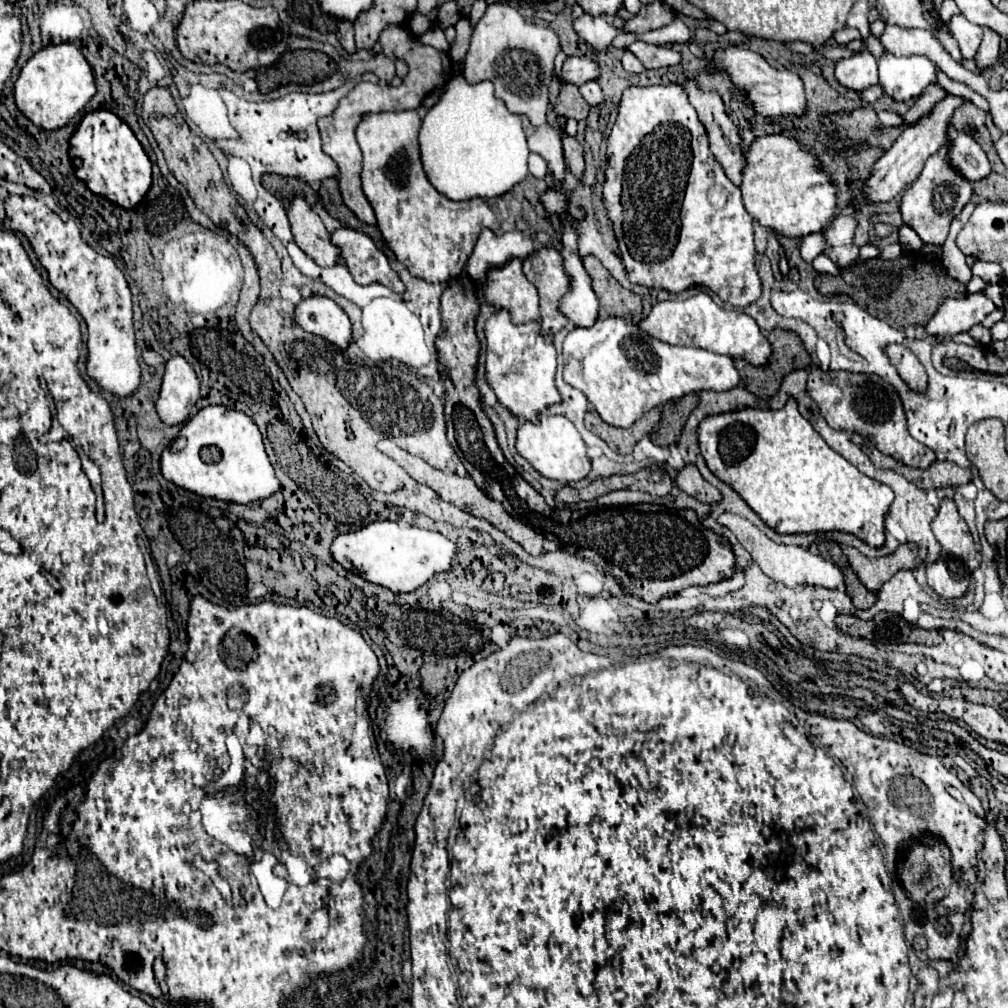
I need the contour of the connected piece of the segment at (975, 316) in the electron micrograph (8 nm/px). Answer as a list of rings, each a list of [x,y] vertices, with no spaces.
[[[982,290],[966,294],[960,300],[946,300],[938,308],[934,318],[926,324],[926,332],[938,338],[968,332],[972,326],[980,324],[994,310],[996,310],[994,302]]]

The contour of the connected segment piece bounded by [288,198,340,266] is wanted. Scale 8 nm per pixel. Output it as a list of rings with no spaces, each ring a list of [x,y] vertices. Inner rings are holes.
[[[294,198],[288,208],[288,218],[296,244],[318,264],[334,266],[340,258],[340,248],[330,242],[330,234],[324,228],[320,216],[312,212],[304,198]]]

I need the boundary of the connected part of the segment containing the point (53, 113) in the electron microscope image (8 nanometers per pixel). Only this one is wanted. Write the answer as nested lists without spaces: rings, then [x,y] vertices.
[[[50,44],[36,52],[14,82],[14,98],[20,112],[38,128],[58,130],[66,126],[96,94],[92,68],[74,44]]]

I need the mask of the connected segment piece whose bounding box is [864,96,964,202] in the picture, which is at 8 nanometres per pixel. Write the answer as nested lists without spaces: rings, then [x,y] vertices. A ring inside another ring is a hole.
[[[946,96],[944,100],[940,100],[934,106],[934,110],[930,110],[926,116],[922,116],[920,120],[916,120],[914,124],[908,124],[904,128],[904,132],[896,138],[892,148],[876,162],[876,166],[872,170],[872,176],[870,176],[870,180],[866,184],[866,190],[864,190],[864,200],[866,202],[888,202],[900,190],[904,190],[904,186],[912,184],[916,180],[916,176],[920,176],[920,168],[924,166],[924,160],[928,156],[932,156],[932,152],[936,152],[940,148],[940,144],[944,144],[952,112],[962,102],[964,100],[960,96]]]

